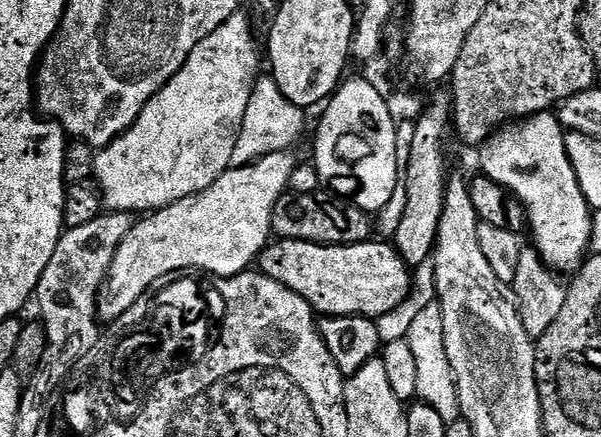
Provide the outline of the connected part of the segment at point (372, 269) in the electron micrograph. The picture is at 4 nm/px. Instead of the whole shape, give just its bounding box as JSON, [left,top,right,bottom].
[257,239,412,320]

